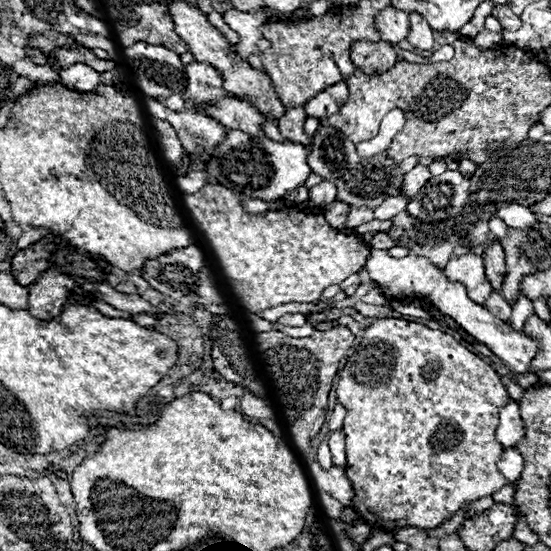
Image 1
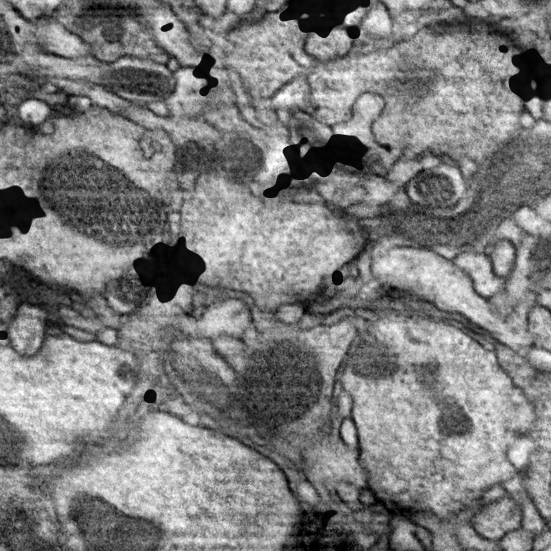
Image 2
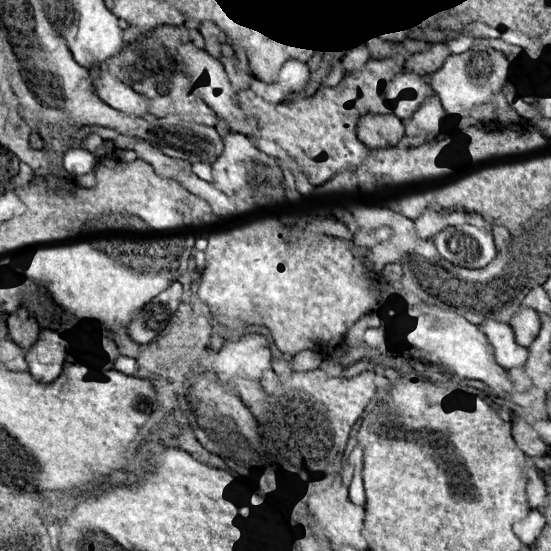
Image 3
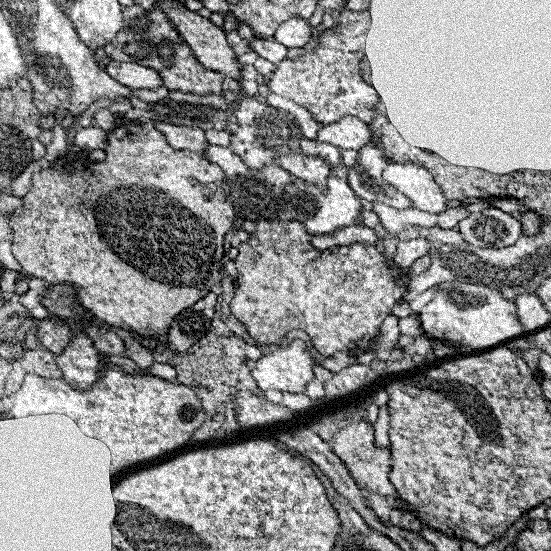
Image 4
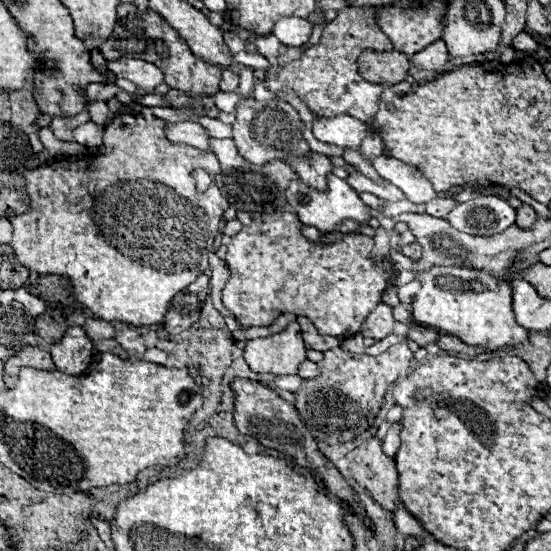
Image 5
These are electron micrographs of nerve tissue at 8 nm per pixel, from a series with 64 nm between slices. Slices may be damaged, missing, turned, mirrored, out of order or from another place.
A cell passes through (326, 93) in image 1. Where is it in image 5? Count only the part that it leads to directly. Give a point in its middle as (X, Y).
(345, 131)

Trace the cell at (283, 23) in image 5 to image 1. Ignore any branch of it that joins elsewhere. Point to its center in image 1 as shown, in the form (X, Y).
(284, 0)

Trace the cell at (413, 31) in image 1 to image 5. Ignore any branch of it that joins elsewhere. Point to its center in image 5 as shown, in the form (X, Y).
(436, 55)

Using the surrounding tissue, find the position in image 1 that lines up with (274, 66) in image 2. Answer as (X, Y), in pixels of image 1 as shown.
(315, 71)

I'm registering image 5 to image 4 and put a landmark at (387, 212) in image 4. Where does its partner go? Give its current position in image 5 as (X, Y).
(382, 202)

